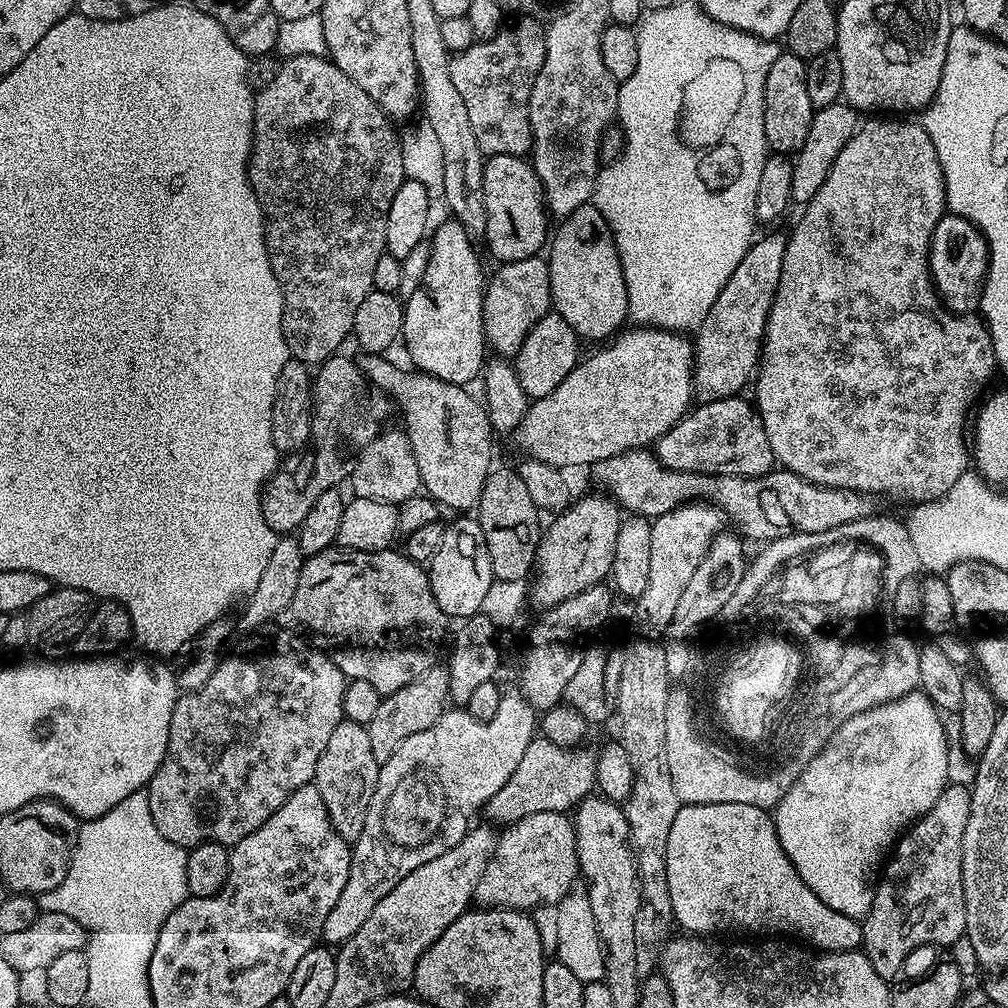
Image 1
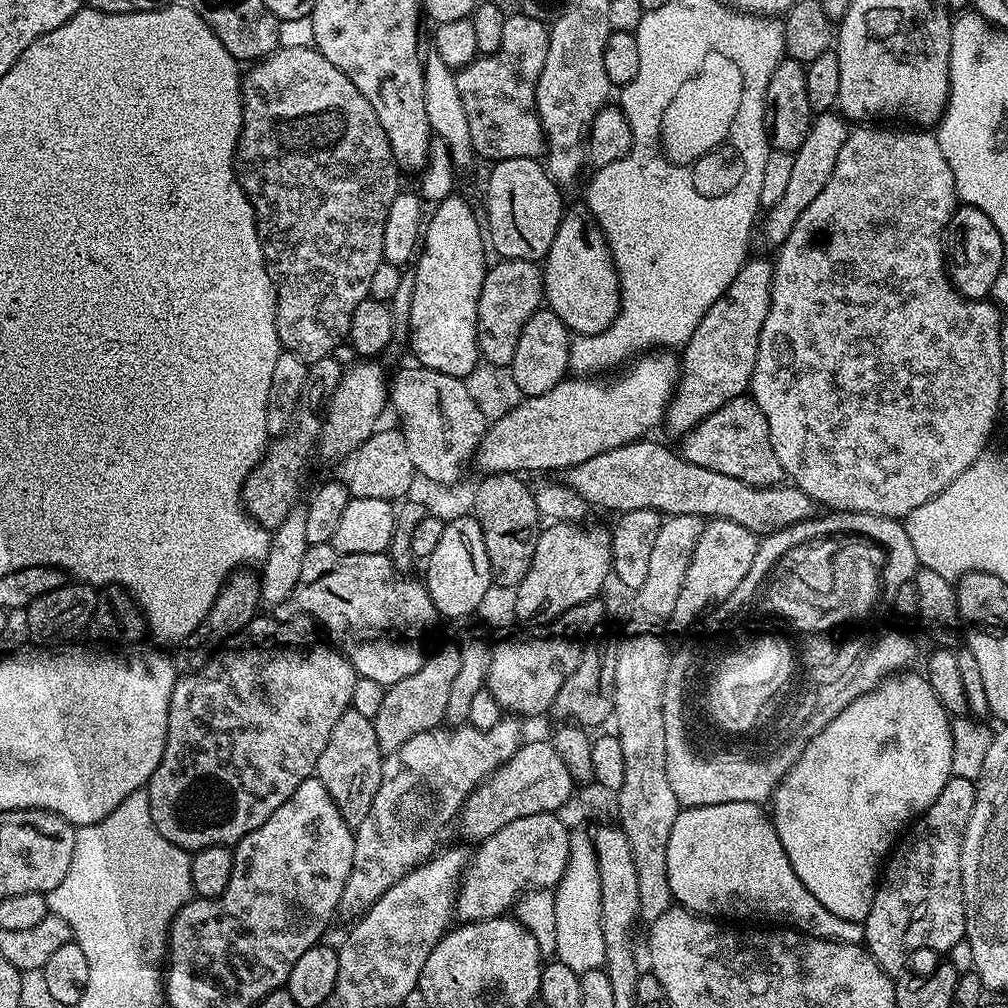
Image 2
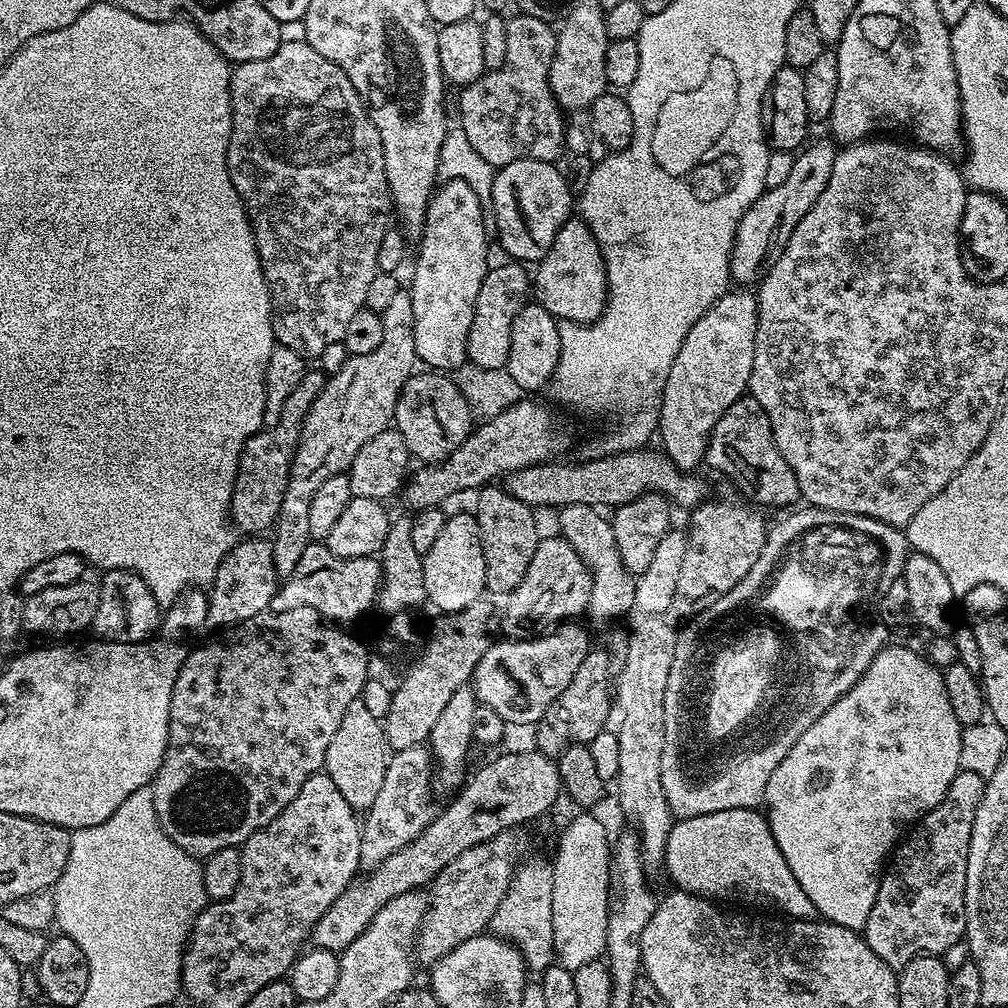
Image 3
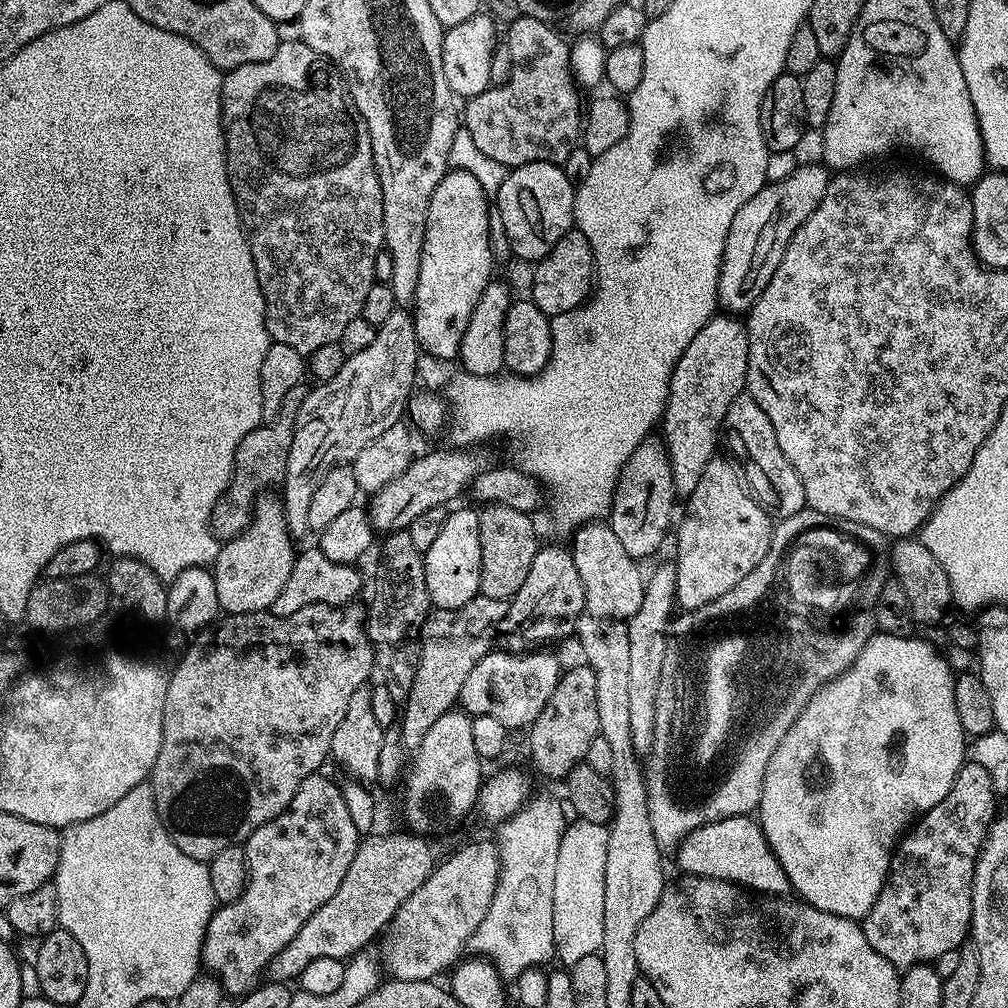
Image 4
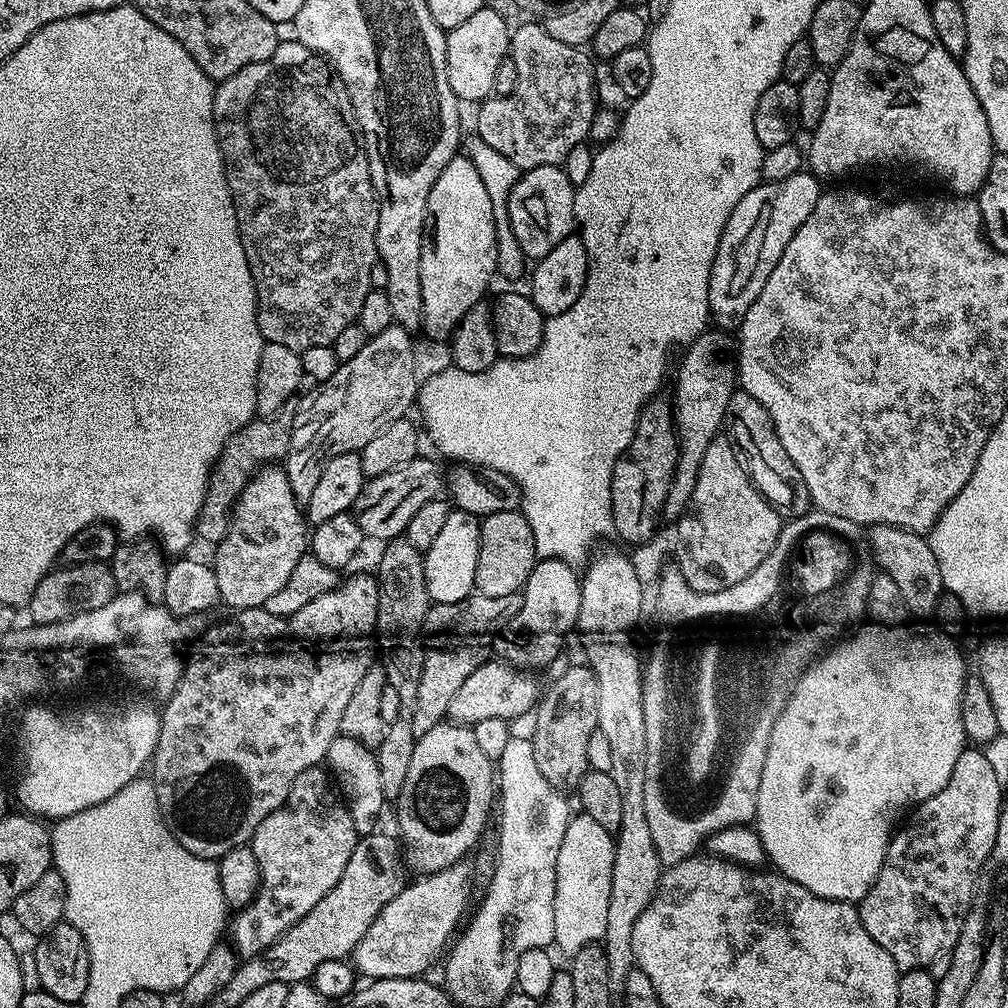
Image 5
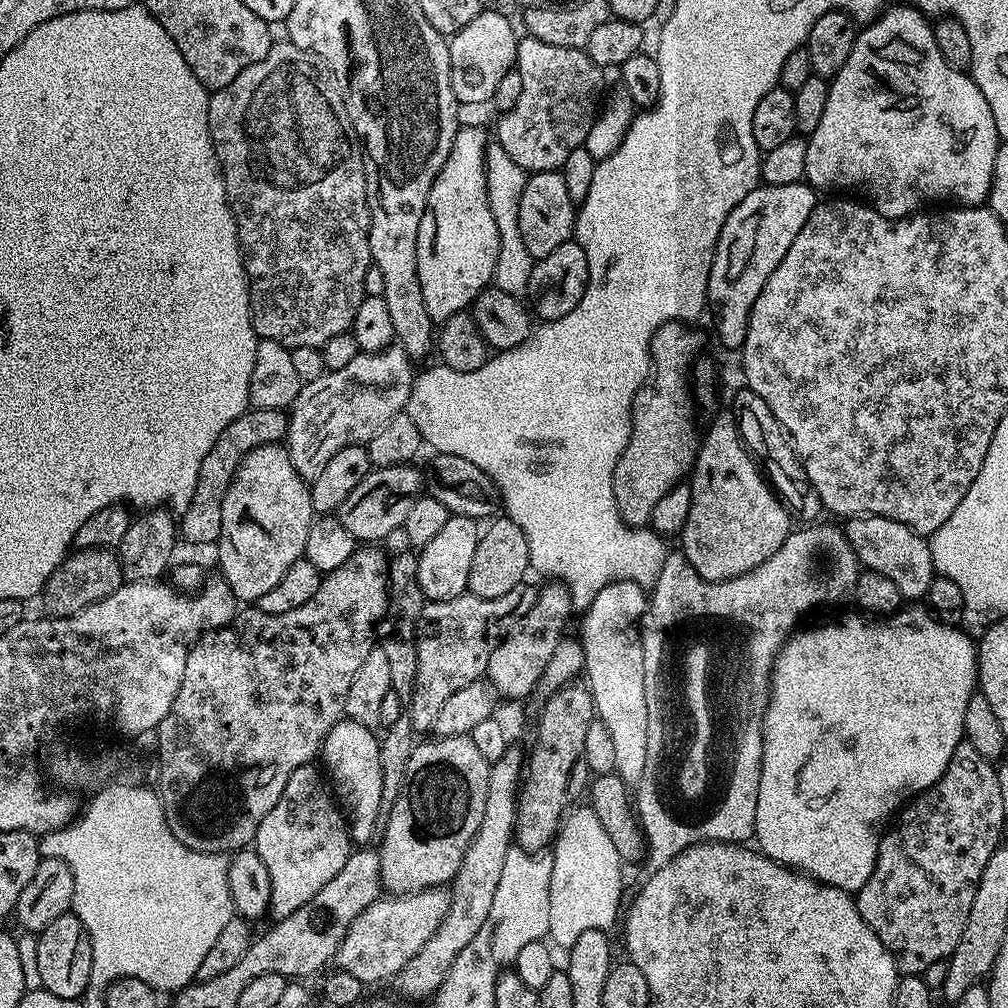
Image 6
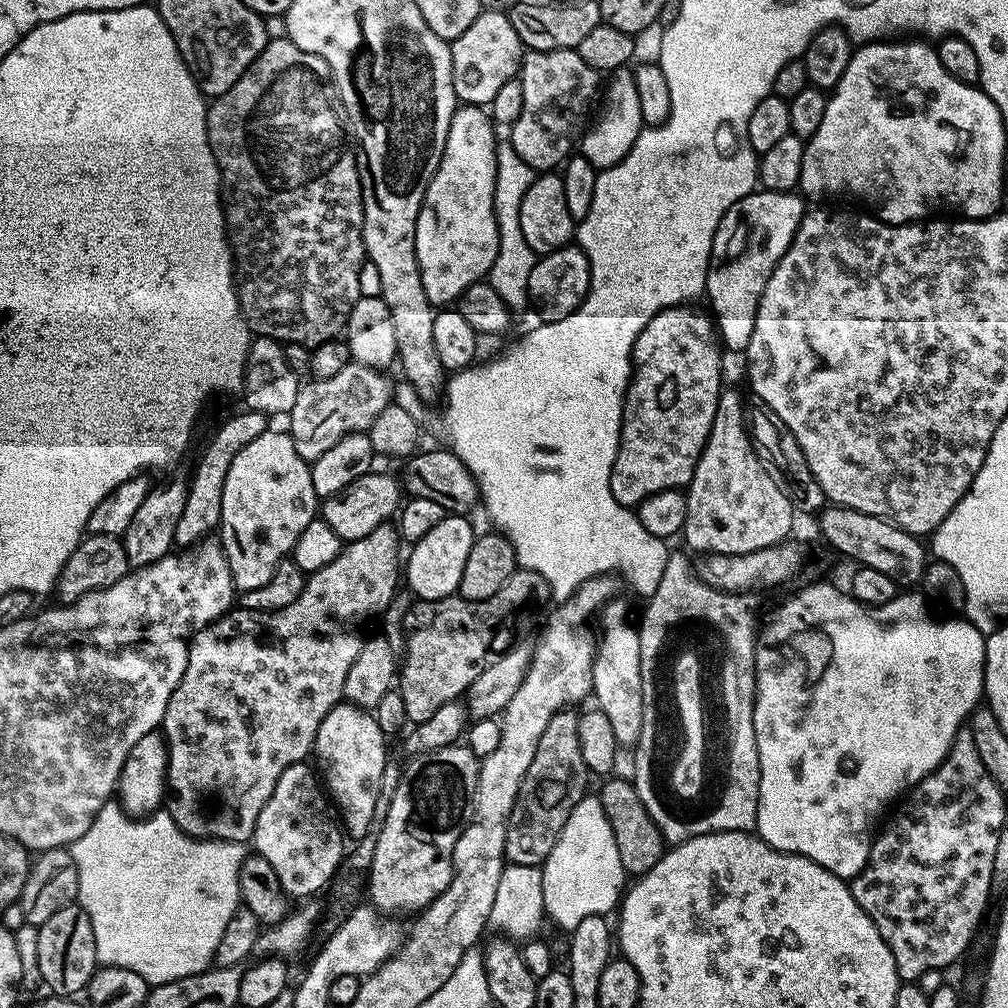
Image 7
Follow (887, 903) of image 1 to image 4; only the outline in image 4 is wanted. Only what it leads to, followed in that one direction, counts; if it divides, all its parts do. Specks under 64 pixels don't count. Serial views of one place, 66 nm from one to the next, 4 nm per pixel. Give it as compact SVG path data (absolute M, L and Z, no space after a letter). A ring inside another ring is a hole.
M964 763L954 778L954 786L950 786L950 794L946 794L938 806L919 817L897 843L888 864L888 877L874 906L862 921L866 942L870 942L870 946L874 946L874 950L878 950L878 954L882 954L882 958L889 960L896 969L935 962L940 954L959 949L963 940L965 943L969 939L974 866L980 847L988 836L988 827L997 815L994 804L996 790L997 785L993 783L986 766Z

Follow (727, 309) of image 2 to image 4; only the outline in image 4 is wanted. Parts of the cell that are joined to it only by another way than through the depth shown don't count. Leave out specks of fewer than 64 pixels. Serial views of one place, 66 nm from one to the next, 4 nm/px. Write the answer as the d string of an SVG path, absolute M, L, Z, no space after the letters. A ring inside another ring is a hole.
M717 314L694 334L694 342L686 346L682 358L674 366L674 374L670 378L668 404L662 417L662 439L664 448L670 458L672 481L677 497L687 498L694 494L698 481L702 478L706 466L717 455L716 443L721 443L722 429L726 410L745 391L748 382L748 330L743 319L732 314Z

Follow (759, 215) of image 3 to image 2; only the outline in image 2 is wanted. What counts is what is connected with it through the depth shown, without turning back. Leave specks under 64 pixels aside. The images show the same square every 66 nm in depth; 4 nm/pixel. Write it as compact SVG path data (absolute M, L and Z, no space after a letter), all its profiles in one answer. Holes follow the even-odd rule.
M835 111L819 113L813 119L806 142L802 142L800 149L793 155L793 169L786 192L778 199L776 205L769 207L763 213L762 224L764 220L766 243L773 246L784 244L790 230L794 230L794 222L798 222L802 210L806 210L806 206L810 206L810 202L814 202L814 198L822 194L822 186L826 186L826 182L830 182L830 174L834 174L834 162L838 158L838 150L842 150L849 131L849 121Z

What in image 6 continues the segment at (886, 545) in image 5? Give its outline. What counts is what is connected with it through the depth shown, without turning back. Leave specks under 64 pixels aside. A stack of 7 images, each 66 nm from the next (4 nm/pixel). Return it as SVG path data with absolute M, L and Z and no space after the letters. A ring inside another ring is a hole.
M854 516L843 525L845 537L867 571L886 574L910 602L925 599L936 577L931 543L902 522L881 516Z

